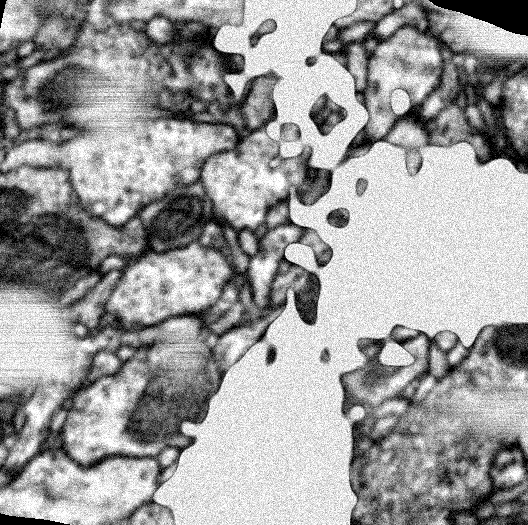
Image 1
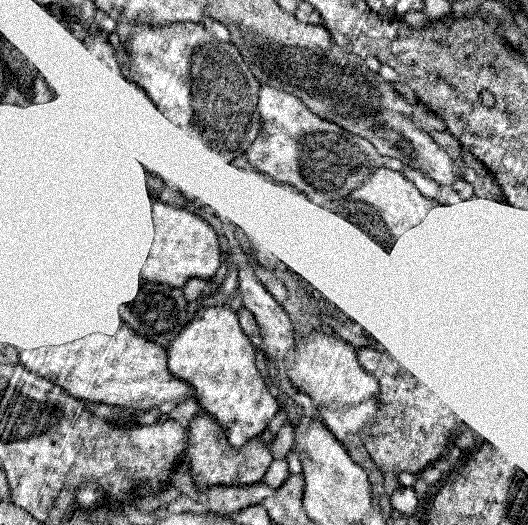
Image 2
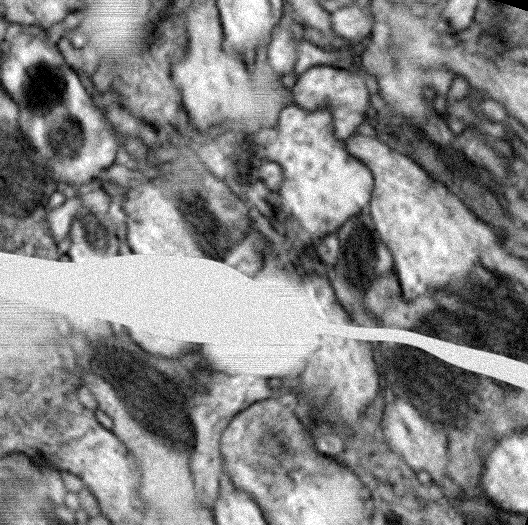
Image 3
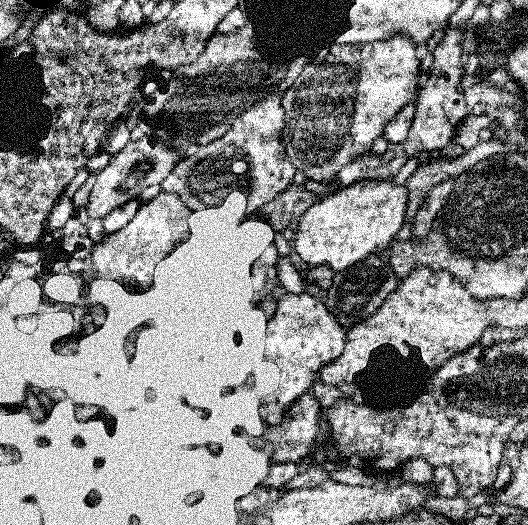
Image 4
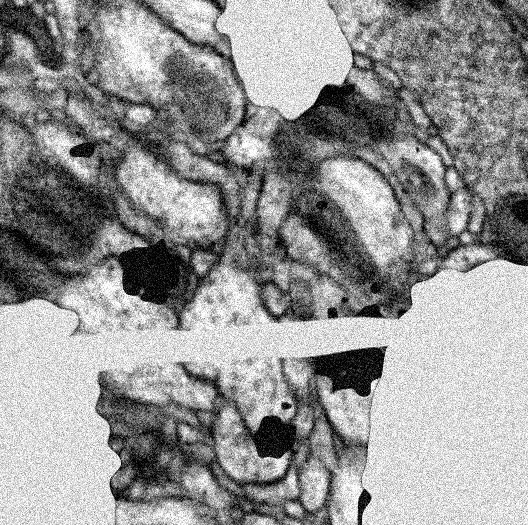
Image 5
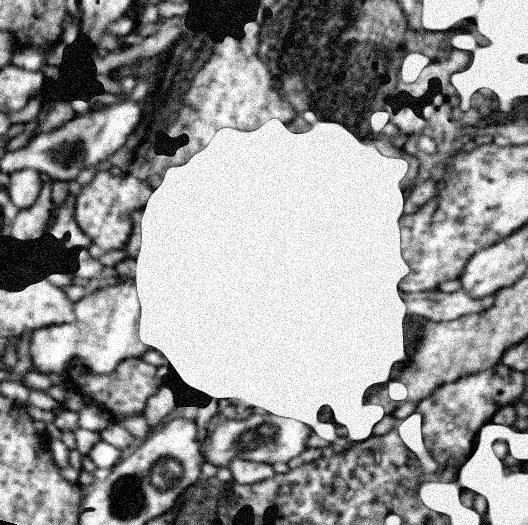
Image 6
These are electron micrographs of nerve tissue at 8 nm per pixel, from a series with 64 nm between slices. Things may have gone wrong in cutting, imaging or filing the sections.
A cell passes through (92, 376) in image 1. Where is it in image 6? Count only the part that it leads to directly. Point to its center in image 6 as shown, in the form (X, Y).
(420, 194)

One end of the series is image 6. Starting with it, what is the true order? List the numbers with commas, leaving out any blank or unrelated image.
6, 3, 5, 1, 4, 2

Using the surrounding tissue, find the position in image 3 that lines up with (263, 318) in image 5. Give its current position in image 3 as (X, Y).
(290, 165)

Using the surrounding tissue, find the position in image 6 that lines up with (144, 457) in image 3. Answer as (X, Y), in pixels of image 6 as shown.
(442, 366)

